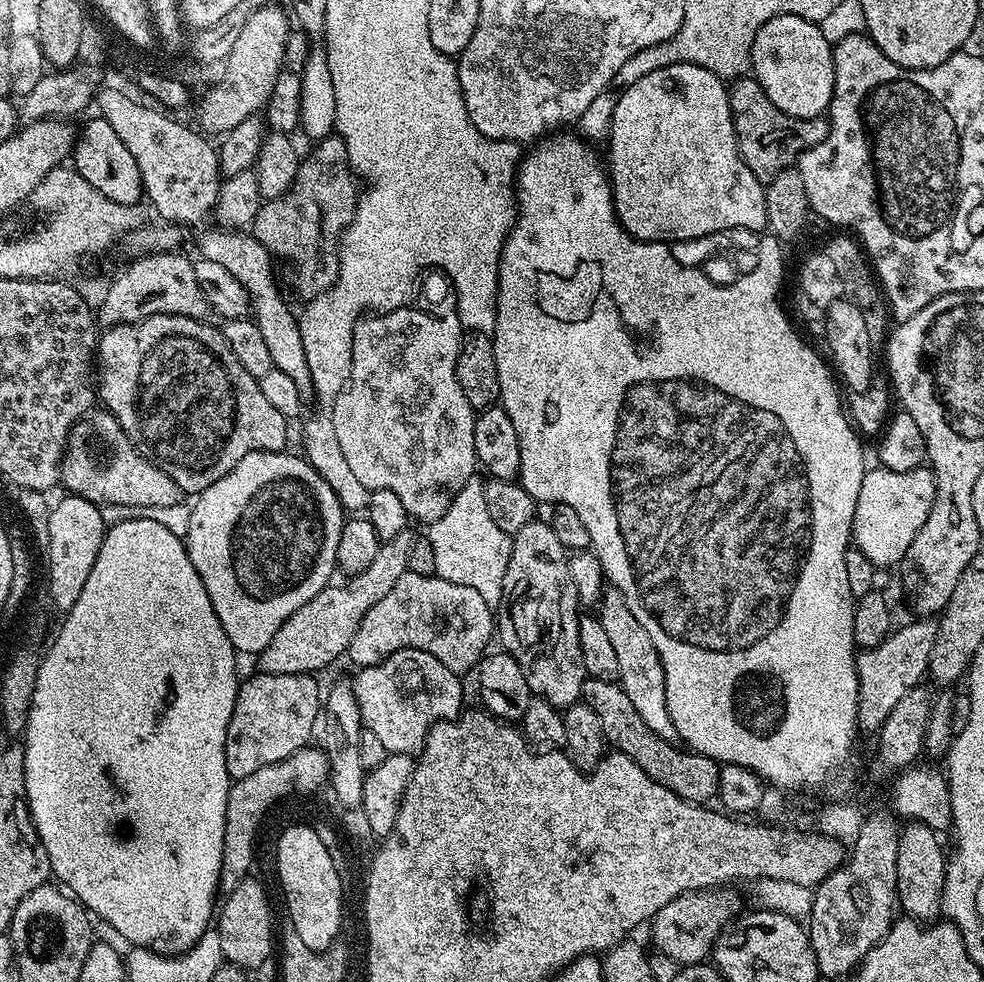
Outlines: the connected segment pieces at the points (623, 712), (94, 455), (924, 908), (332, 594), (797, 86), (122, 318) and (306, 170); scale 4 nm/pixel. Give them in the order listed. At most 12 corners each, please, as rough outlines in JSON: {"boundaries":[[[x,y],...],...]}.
{"boundaries":[[[585,679],[605,741],[695,804],[719,793],[721,765],[679,752],[642,722],[619,683]],[[107,410],[72,427],[59,483],[97,506],[174,506],[180,487]],[[930,826],[901,827],[896,863],[905,917],[941,915],[946,851]],[[411,531],[298,606],[255,657],[270,674],[342,656],[362,618],[408,571]],[[770,18],[750,72],[795,120],[827,113],[833,45],[819,23]],[[183,251],[137,255],[110,280],[98,320],[208,320]],[[339,136],[317,141],[251,236],[304,302],[336,281],[360,193]]]}

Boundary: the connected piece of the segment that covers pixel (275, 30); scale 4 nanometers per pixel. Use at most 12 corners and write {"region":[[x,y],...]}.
{"region":[[249,11],[201,133],[257,115],[284,68],[287,11]]}

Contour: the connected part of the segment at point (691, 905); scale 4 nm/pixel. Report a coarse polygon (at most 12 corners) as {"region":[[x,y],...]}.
{"region":[[732,886],[666,902],[650,924],[655,951],[705,963],[741,915]]}

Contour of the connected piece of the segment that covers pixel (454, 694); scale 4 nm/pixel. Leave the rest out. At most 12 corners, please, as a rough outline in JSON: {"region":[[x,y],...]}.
{"region":[[403,648],[357,671],[364,727],[415,757],[465,711],[461,677]]}

